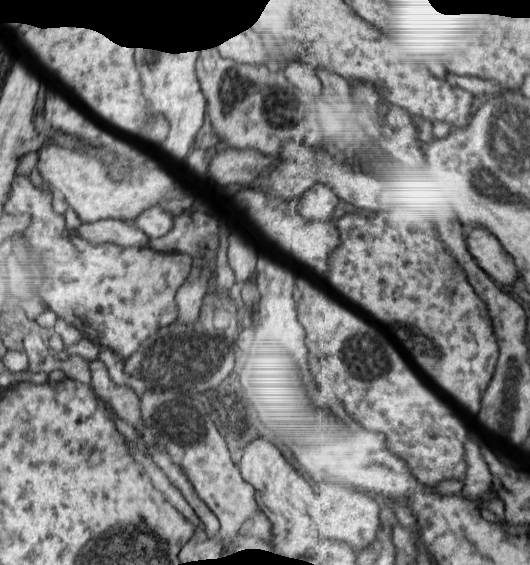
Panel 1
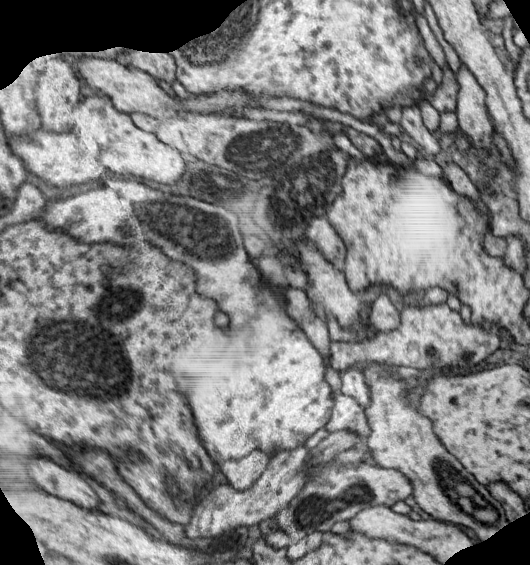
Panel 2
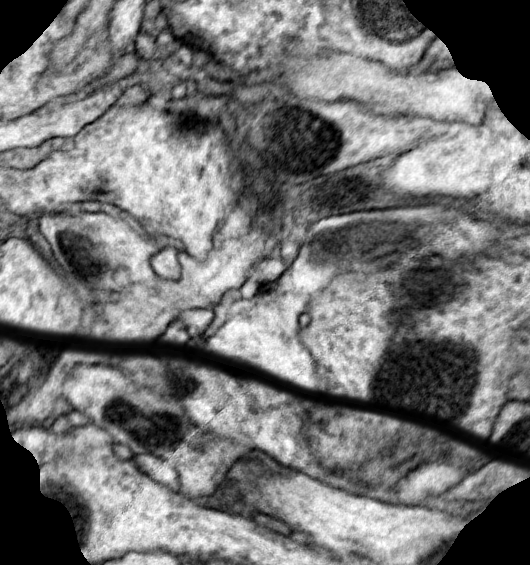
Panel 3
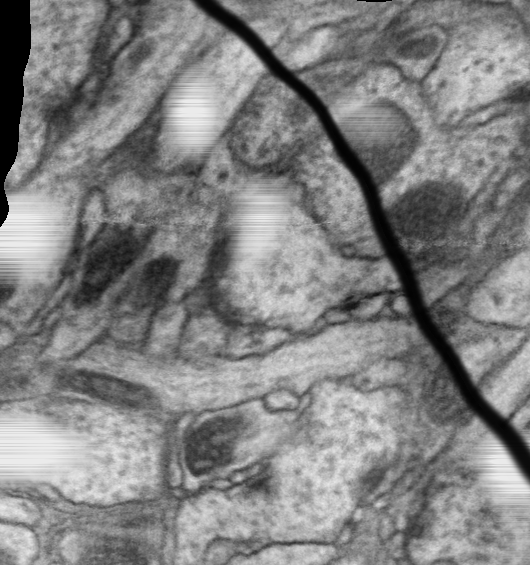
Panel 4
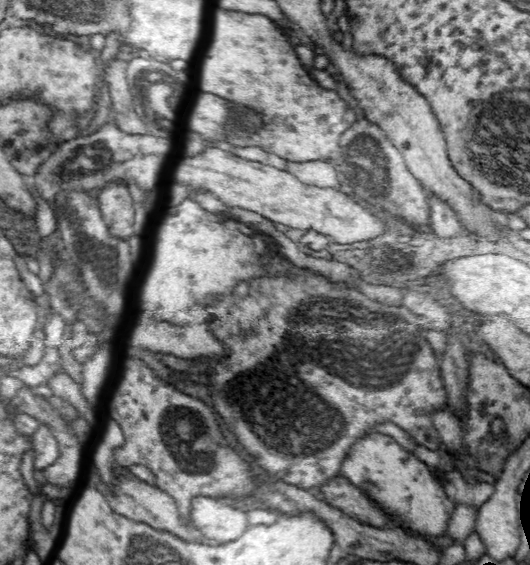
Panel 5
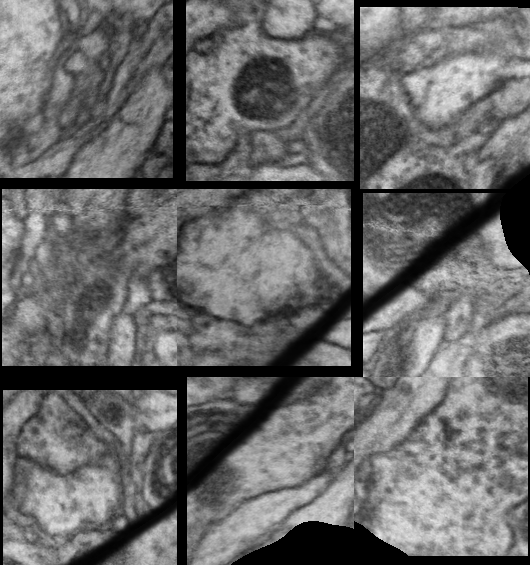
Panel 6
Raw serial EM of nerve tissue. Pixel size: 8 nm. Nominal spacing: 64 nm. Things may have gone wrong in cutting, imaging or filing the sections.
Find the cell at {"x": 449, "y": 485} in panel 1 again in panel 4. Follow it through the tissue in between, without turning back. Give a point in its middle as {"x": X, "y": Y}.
{"x": 511, "y": 185}

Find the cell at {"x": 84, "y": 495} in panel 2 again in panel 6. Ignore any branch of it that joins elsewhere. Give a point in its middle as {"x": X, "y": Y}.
{"x": 289, "y": 14}

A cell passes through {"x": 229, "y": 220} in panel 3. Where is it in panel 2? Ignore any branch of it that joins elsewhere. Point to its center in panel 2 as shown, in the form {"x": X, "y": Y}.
{"x": 320, "y": 230}

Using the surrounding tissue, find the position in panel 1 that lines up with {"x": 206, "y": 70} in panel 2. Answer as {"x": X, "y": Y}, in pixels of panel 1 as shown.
{"x": 157, "y": 530}

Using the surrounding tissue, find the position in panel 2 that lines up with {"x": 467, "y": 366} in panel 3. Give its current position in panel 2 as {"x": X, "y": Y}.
{"x": 38, "y": 330}

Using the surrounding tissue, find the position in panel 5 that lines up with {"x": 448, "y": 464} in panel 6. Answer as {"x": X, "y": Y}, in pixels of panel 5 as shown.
{"x": 428, "y": 32}

